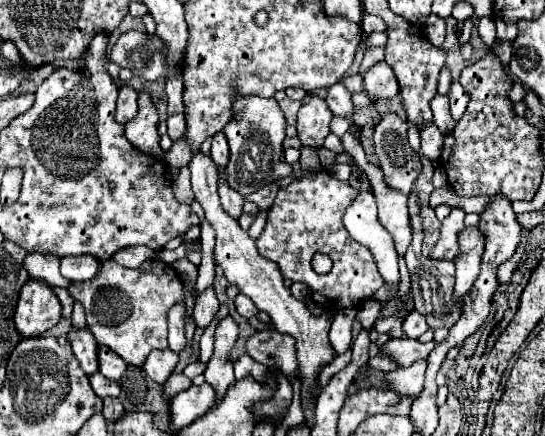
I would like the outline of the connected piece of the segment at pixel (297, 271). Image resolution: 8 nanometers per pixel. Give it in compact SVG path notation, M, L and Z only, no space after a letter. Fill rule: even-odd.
M327 170L293 180L287 188L277 192L265 230L257 238L261 256L277 262L285 278L305 282L311 288L315 302L331 312L357 306L385 284L377 272L371 252L357 244L343 226L345 208L357 198L357 194L359 190L355 190L349 182L337 180ZM317 252L327 254L333 260L331 272L315 274L311 268L311 258Z

